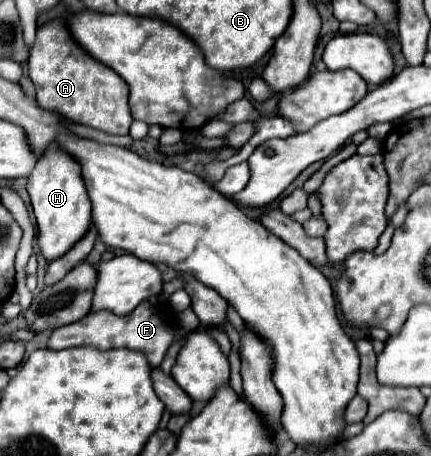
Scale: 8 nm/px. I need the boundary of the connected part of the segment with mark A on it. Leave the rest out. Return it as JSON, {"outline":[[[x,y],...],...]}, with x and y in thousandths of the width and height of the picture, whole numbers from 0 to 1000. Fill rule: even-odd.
{"outline":[[[123,42],[86,64],[86,86],[67,121],[67,169],[86,195],[86,226],[100,239],[137,243],[169,270],[202,274],[253,296],[295,296],[309,270],[295,213],[295,182],[248,143],[206,125],[165,81],[151,50]]]}

